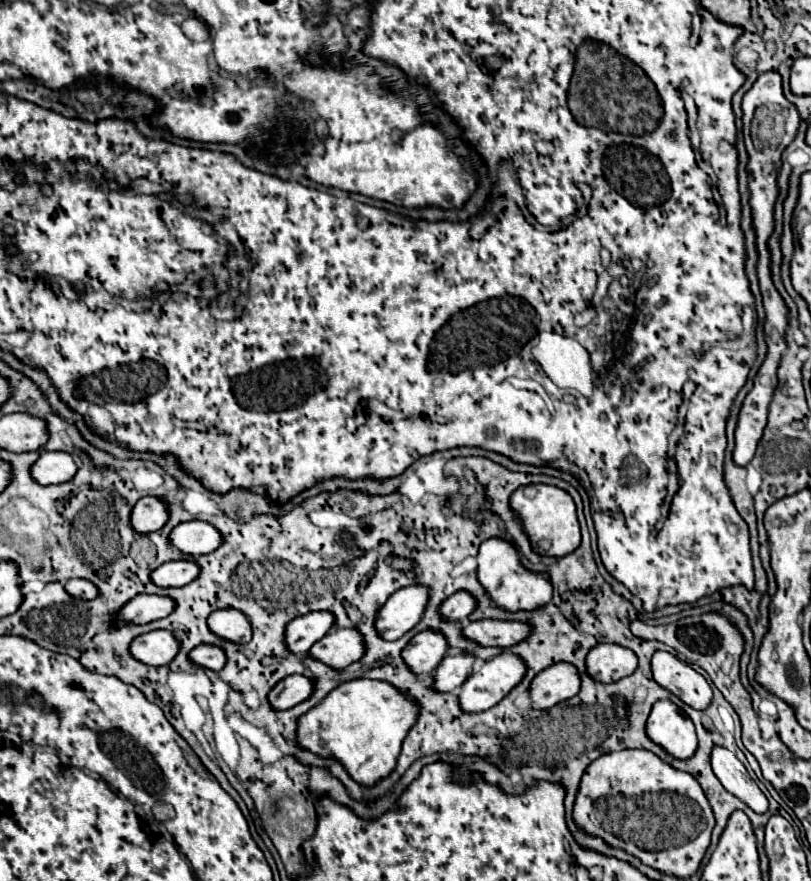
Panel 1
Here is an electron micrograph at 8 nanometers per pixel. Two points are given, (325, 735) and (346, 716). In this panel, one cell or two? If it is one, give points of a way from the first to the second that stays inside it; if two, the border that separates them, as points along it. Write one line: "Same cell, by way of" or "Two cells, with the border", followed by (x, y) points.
Same cell, by way of (336, 726)

